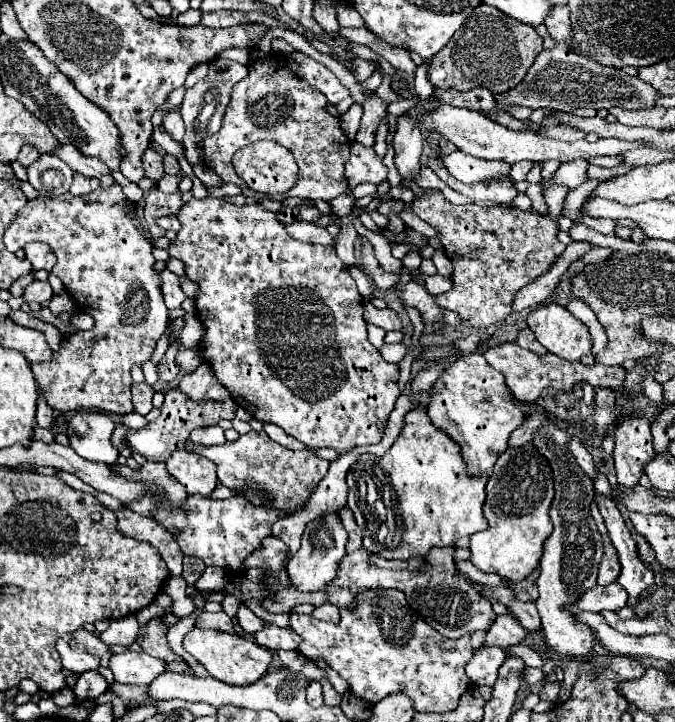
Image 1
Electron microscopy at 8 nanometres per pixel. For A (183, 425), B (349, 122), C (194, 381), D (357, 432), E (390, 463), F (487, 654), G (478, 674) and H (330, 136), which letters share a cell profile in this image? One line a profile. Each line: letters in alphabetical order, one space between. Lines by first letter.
A
B
C
D
E
F G
H

